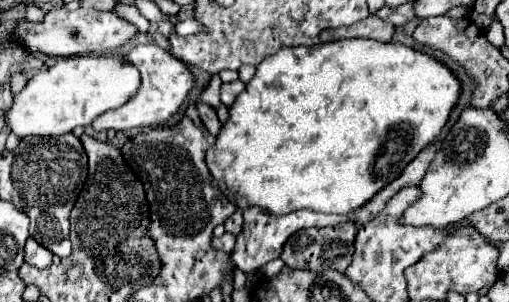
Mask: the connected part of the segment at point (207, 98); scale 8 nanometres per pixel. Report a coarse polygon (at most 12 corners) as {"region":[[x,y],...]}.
{"region":[[215,74],[199,102],[219,108],[221,78]]}

